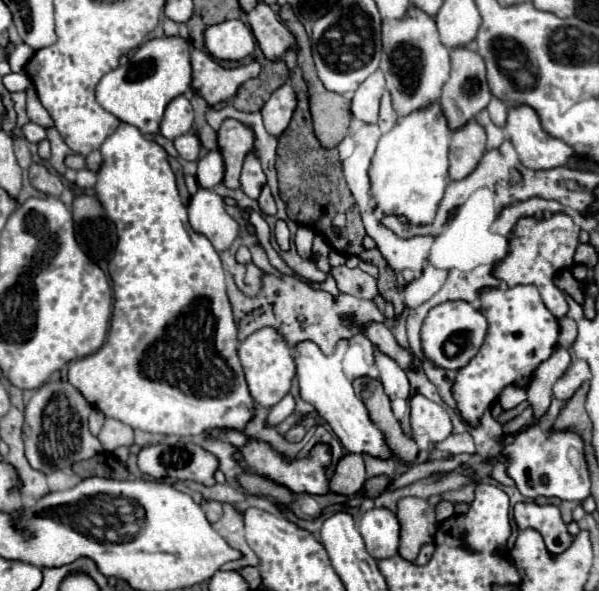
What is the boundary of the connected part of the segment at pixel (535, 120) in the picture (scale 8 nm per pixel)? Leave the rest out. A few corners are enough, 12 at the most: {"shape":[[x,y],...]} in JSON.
{"shape":[[508,110],[504,132],[522,164],[548,170],[574,148],[544,132],[536,110]]}

